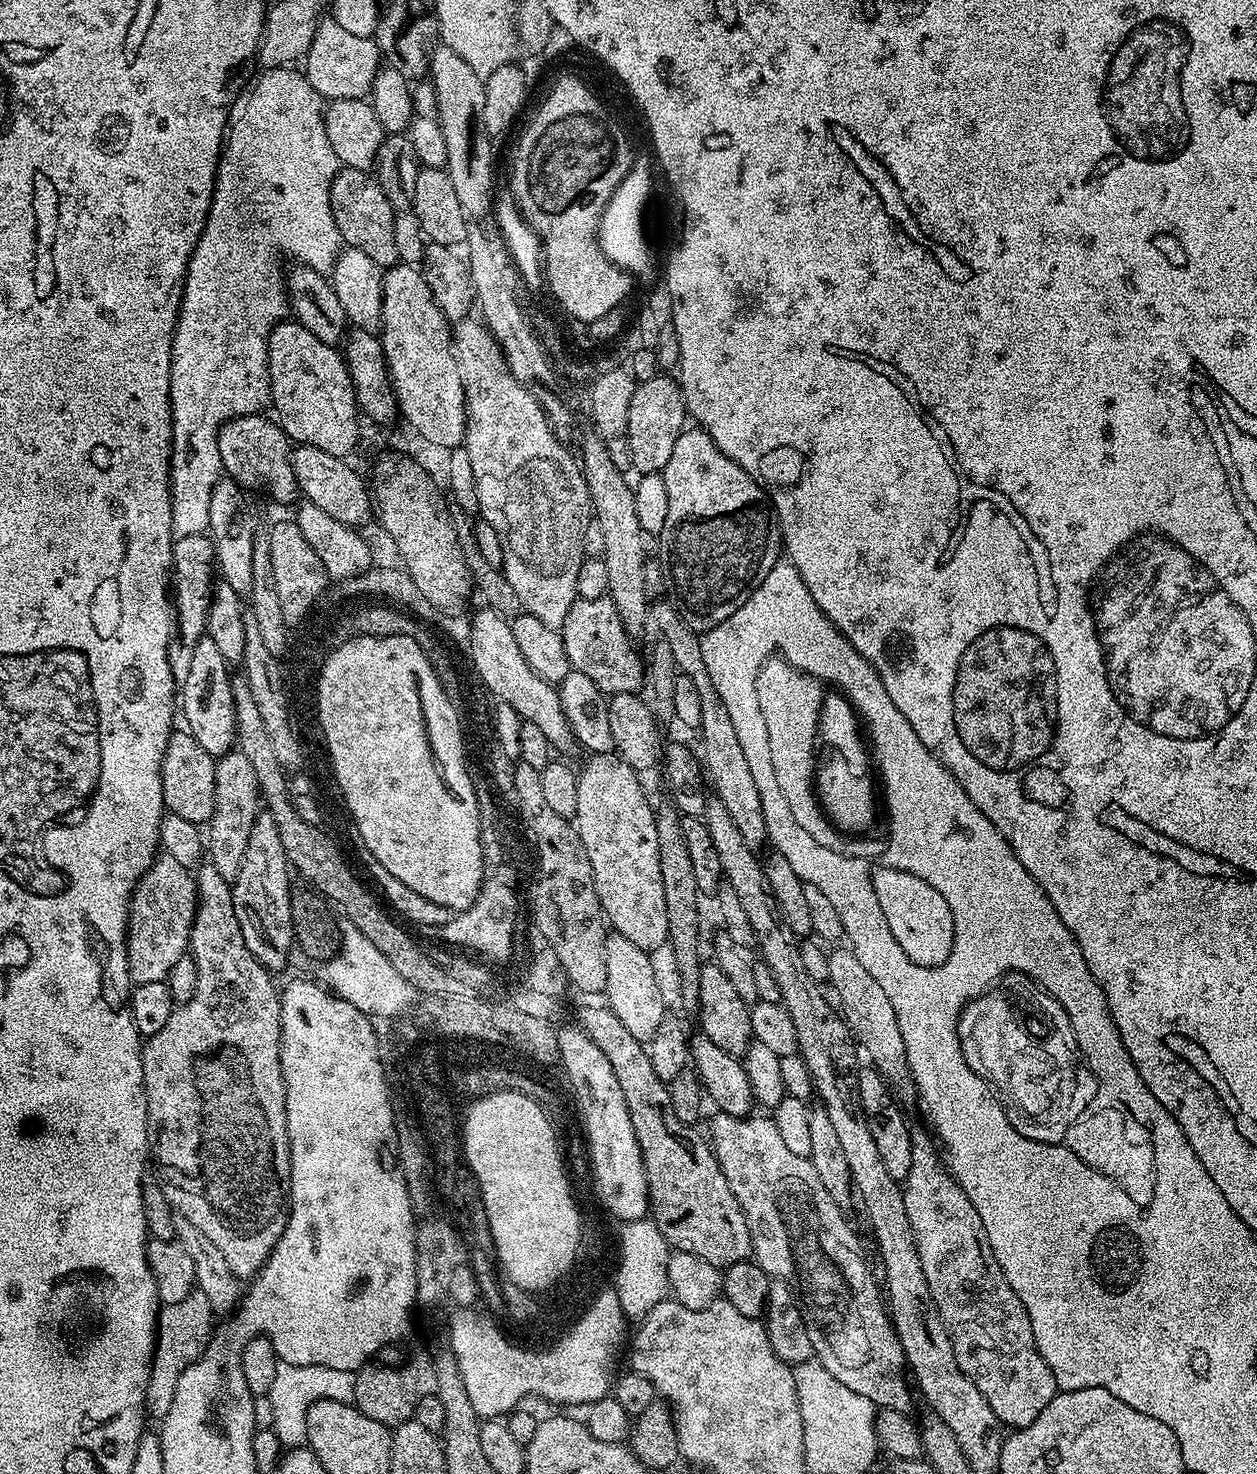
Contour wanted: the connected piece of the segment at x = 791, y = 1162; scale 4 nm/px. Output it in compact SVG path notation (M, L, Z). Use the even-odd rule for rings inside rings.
M725 1112L713 1117L710 1135L712 1152L722 1166L722 1174L726 1174L726 1182L730 1182L730 1190L746 1214L752 1256L768 1277L784 1280L792 1289L804 1314L806 1334L812 1343L815 1359L826 1366L826 1370L830 1370L842 1386L854 1390L854 1394L862 1394L862 1398L875 1404L877 1409L911 1413L914 1388L877 1277L876 1280L872 1277L867 1262L860 1257L860 1240L848 1225L847 1218L840 1213L843 1212L841 1205L826 1194L826 1186L822 1186L822 1178L818 1178L818 1170L814 1170L811 1159L793 1154L788 1149L786 1142L782 1142L782 1134L778 1134L775 1119L768 1117L767 1120L759 1114L731 1116Z

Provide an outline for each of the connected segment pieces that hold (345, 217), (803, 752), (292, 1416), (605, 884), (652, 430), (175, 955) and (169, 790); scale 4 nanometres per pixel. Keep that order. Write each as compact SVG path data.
M341 167L332 183L330 210L340 231L340 239L347 247L362 250L362 254L366 254L366 258L370 258L370 262L382 270L397 263L398 245L394 242L394 222L398 213L390 206L386 194L382 194L382 186L371 171Z
M773 654L765 660L758 674L756 683L756 693L758 694L758 710L762 710L762 719L766 722L766 734L768 735L768 745L770 746L770 762L774 765L774 778L778 781L778 787L782 789L782 794L790 805L790 814L794 814L794 822L814 838L814 842L819 842L826 846L826 850L834 850L834 854L842 854L850 858L871 861L872 856L883 857L886 847L885 841L875 840L872 834L845 834L836 828L829 820L821 803L817 797L817 789L814 787L814 769L817 767L816 744L818 745L818 729L820 726L820 707L826 695L821 681L800 672L797 668L785 660L779 654Z
M280 1363L278 1375L274 1377L274 1386L270 1386L270 1394L266 1404L272 1411L272 1432L285 1444L285 1449L291 1450L307 1445L308 1442L308 1412L320 1400L333 1400L343 1404L354 1401L354 1386L356 1372L334 1370L330 1366L298 1366Z
M615 754L587 757L588 761L578 772L578 810L574 817L576 833L586 846L590 866L594 870L594 886L611 931L626 938L646 953L652 948L668 944L666 922L666 894L662 894L662 866L658 866L658 830L653 805L640 789L641 777L625 760Z
M658 374L649 380L639 381L631 399L626 437L633 469L640 474L663 473L666 462L670 462L674 442L678 442L686 427L684 393L680 391L679 383L668 376L671 375Z
M157 855L132 893L127 942L128 969L133 985L167 981L170 970L174 970L174 962L189 951L197 911L195 875L176 859Z
M187 730L173 731L168 739L166 754L164 755L164 806L171 815L178 818L186 818L186 822L194 822L201 826L207 825L214 814L214 802L216 801L216 761L212 756L192 737Z

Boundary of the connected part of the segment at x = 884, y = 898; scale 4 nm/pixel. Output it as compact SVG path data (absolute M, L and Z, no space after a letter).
M879 865L871 871L872 885L878 906L882 909L886 924L894 940L901 946L903 953L916 965L932 968L941 965L953 948L954 934L953 915L950 913L949 903L942 894L930 886L928 882L909 874L904 870Z

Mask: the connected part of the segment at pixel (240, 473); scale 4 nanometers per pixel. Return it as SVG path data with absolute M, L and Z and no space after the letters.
M257 414L226 421L218 434L218 454L222 458L224 472L237 484L248 490L255 484L265 484L278 503L288 504L292 499L297 499L300 490L292 469L290 441L279 423L266 417Z

